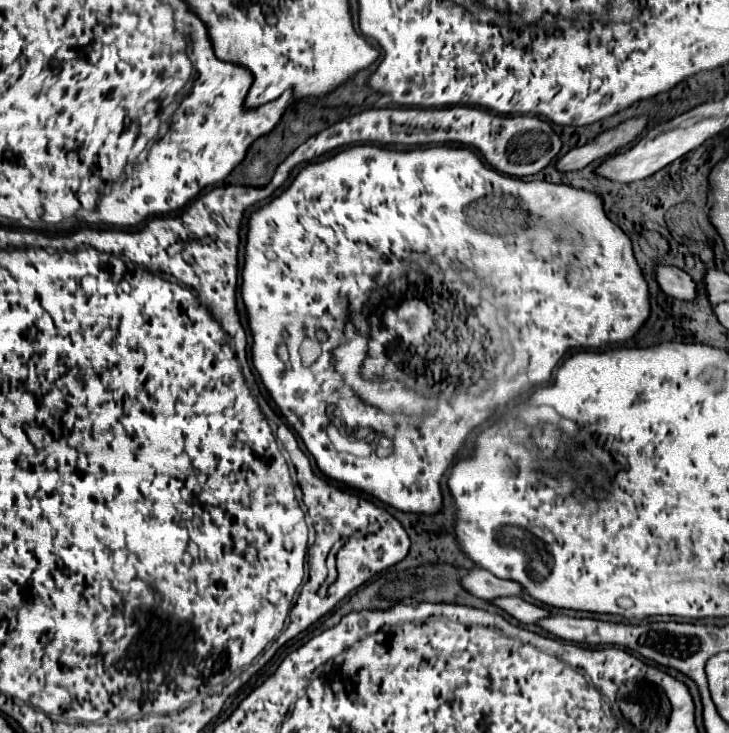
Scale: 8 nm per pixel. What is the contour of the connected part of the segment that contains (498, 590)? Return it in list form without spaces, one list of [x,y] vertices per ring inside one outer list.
[[[473,568],[463,578],[463,588],[471,590],[471,594],[485,600],[495,600],[503,596],[521,596],[525,592],[523,586],[519,586],[519,582],[497,578],[489,570],[481,570],[481,568]]]

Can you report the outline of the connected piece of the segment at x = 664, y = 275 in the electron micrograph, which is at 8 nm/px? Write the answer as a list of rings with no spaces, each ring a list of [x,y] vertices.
[[[657,266],[657,282],[661,290],[671,298],[693,302],[697,296],[697,286],[693,278],[675,266]]]

